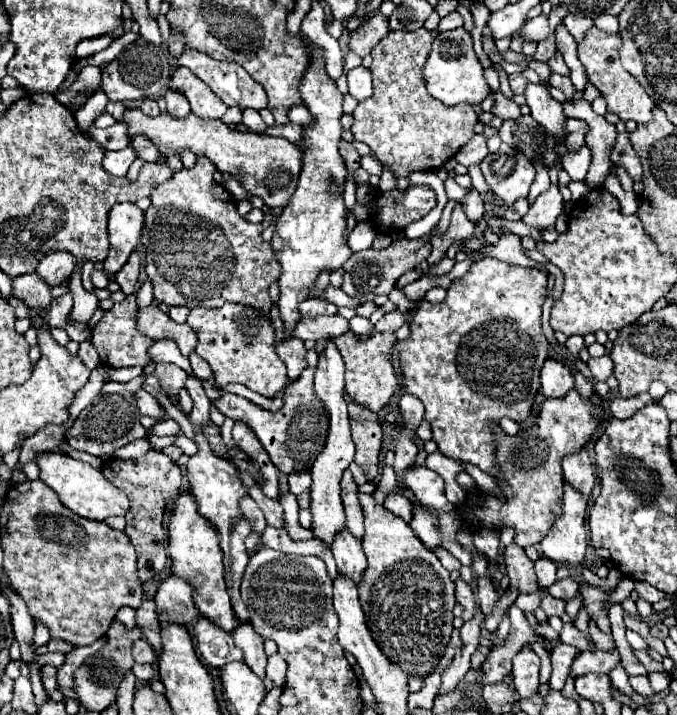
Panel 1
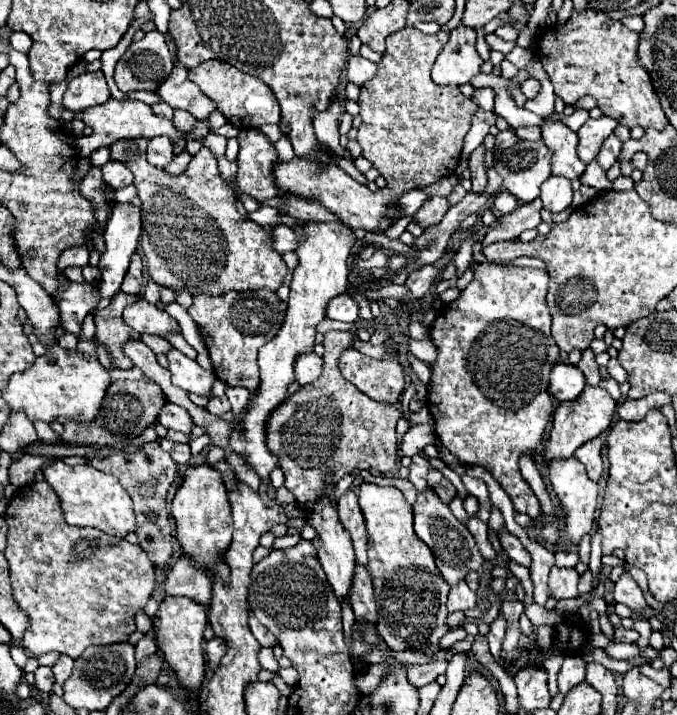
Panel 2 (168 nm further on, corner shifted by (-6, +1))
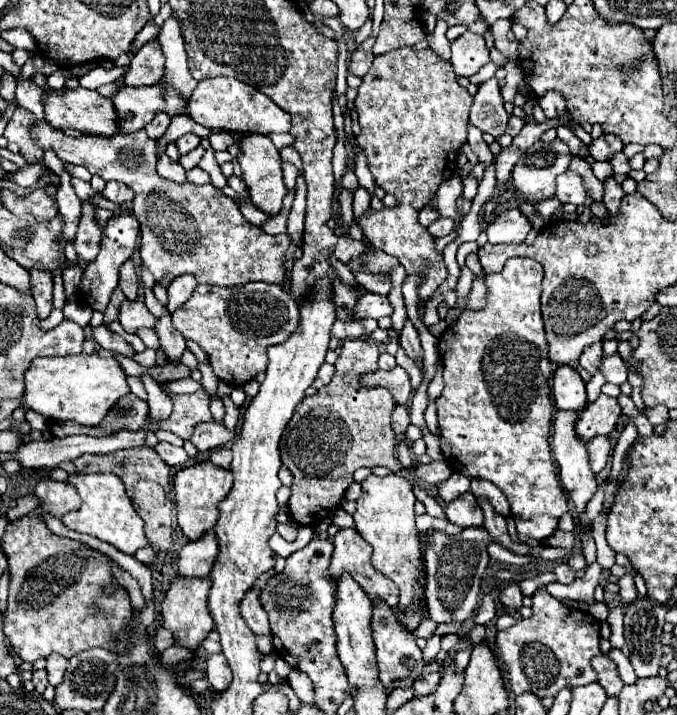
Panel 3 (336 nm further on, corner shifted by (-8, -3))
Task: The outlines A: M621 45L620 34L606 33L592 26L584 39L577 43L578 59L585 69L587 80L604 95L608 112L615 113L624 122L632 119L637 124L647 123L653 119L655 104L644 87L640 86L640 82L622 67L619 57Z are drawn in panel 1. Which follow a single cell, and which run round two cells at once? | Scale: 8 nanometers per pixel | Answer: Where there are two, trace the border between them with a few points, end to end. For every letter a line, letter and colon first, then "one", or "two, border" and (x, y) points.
A: one

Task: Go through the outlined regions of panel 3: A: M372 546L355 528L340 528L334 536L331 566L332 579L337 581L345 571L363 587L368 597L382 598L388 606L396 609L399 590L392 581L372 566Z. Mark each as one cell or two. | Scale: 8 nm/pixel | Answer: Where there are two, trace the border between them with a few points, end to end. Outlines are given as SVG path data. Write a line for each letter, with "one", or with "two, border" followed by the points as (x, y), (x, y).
A: one

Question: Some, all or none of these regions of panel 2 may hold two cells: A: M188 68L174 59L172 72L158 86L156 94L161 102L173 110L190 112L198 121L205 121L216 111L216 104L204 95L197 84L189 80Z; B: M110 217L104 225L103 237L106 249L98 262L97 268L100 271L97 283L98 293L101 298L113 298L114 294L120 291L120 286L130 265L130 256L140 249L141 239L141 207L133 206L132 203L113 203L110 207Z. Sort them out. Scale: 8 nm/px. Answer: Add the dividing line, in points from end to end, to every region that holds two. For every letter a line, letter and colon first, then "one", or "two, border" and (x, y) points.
A: one
B: one

